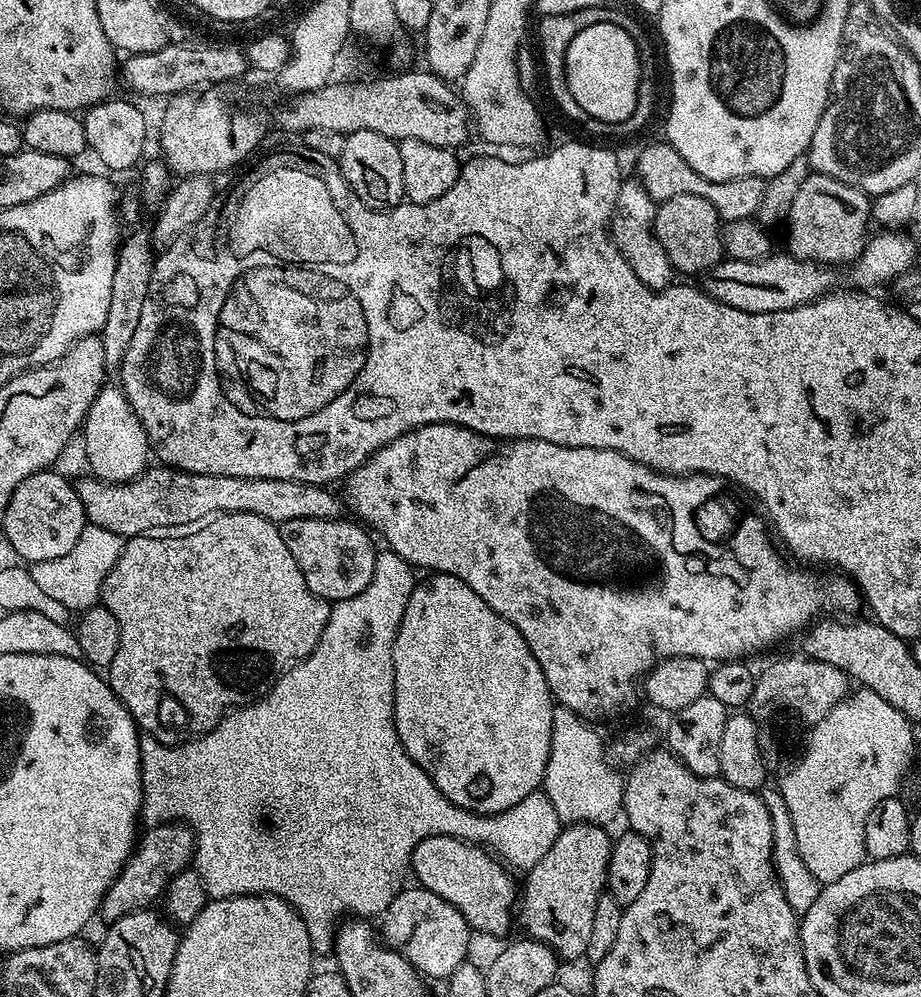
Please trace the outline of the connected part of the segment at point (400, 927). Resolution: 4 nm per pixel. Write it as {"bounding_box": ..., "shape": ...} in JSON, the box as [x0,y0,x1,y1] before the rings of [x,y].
{"bounding_box":[382,886,474,981],"shape":[[[405,886],[400,889],[394,902],[382,917],[382,940],[387,947],[401,952],[416,967],[417,973],[429,981],[447,981],[469,959],[468,947],[472,944],[474,933],[466,918],[446,898],[438,898],[430,890],[419,886]]]}

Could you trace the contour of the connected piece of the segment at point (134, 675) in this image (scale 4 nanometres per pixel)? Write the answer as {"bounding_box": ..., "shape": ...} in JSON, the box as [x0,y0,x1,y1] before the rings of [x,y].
{"bounding_box":[102,512,332,745],"shape":[[[218,512],[185,532],[188,532],[185,536],[145,534],[125,539],[122,554],[118,562],[114,562],[114,570],[110,570],[102,593],[103,607],[108,608],[114,618],[118,618],[120,631],[118,654],[114,654],[114,662],[106,670],[107,682],[136,721],[137,729],[167,745],[191,740],[202,732],[209,732],[232,709],[239,708],[241,704],[251,704],[253,700],[266,695],[287,668],[298,660],[305,660],[316,649],[318,638],[322,638],[322,630],[326,630],[326,622],[332,609],[329,601],[314,594],[314,590],[306,586],[302,570],[298,570],[298,562],[294,562],[294,554],[290,554],[286,542],[282,542],[282,534],[274,522],[258,518],[258,514]]]}

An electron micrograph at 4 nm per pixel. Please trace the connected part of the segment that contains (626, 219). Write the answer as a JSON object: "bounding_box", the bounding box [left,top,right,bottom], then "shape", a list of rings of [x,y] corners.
{"bounding_box":[610,179,674,292],"shape":[[[625,179],[618,190],[618,198],[614,202],[614,211],[610,221],[612,240],[618,246],[626,266],[638,274],[638,282],[642,282],[652,292],[661,292],[674,283],[674,269],[670,258],[666,258],[666,250],[662,250],[662,242],[658,242],[654,230],[657,201],[644,191],[639,179]]]}

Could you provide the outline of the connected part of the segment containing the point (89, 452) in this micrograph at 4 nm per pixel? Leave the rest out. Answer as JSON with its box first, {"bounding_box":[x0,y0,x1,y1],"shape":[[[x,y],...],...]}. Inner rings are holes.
{"bounding_box":[82,386,150,484],"shape":[[[105,386],[94,398],[88,416],[82,425],[84,436],[84,456],[88,459],[87,471],[97,480],[111,484],[125,484],[139,476],[149,467],[150,445],[148,435],[130,402],[124,396],[123,388]]]}

